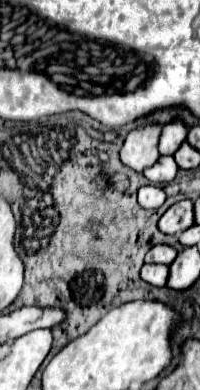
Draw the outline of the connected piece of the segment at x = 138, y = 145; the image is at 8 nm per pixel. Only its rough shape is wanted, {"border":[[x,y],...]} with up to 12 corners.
{"border":[[159,125],[133,129],[121,163],[143,173],[159,159]]}

